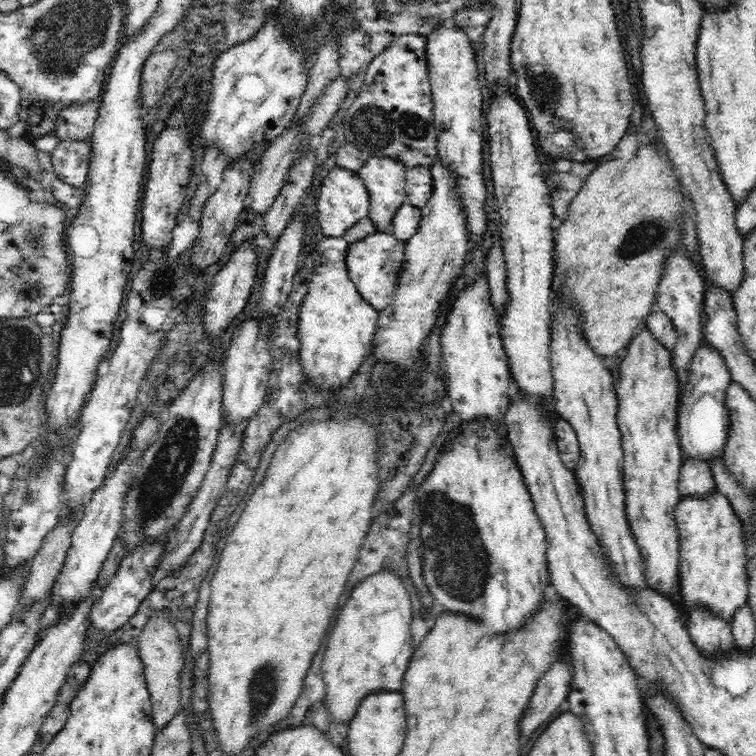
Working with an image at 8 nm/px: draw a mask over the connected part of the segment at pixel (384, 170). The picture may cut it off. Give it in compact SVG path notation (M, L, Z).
M379 156L368 158L358 170L370 196L368 216L378 232L390 232L394 213L407 201L406 171L402 161Z

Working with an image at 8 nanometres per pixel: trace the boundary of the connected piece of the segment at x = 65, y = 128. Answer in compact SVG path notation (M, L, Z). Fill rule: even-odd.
M92 100L86 104L74 104L62 108L58 111L55 122L57 138L79 142L90 141L101 107L101 100Z

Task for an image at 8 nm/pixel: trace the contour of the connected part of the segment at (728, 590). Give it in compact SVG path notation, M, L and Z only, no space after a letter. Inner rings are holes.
M717 488L708 492L683 495L676 503L674 512L681 547L678 564L680 594L686 605L690 607L689 611L694 606L706 606L718 617L731 622L734 612L747 603L748 586L750 586L747 542L744 540L740 517L734 512L728 497L720 493Z

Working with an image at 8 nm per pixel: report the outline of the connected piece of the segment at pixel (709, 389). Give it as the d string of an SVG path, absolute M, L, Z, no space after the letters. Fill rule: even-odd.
M709 343L700 346L688 366L688 382L679 398L677 433L684 457L709 462L712 457L723 454L729 426L725 394L730 381L731 372L722 353Z

